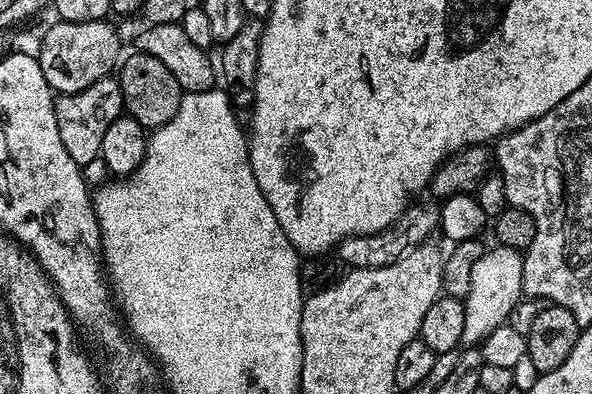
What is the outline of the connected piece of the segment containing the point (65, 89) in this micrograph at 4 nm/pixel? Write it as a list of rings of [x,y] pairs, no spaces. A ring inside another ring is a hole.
[[[57,19],[55,23],[45,30],[44,41],[38,51],[42,74],[46,74],[46,82],[52,87],[53,93],[60,96],[78,94],[86,90],[86,86],[94,86],[94,82],[109,75],[117,67],[121,55],[120,36],[112,22],[66,22]]]

